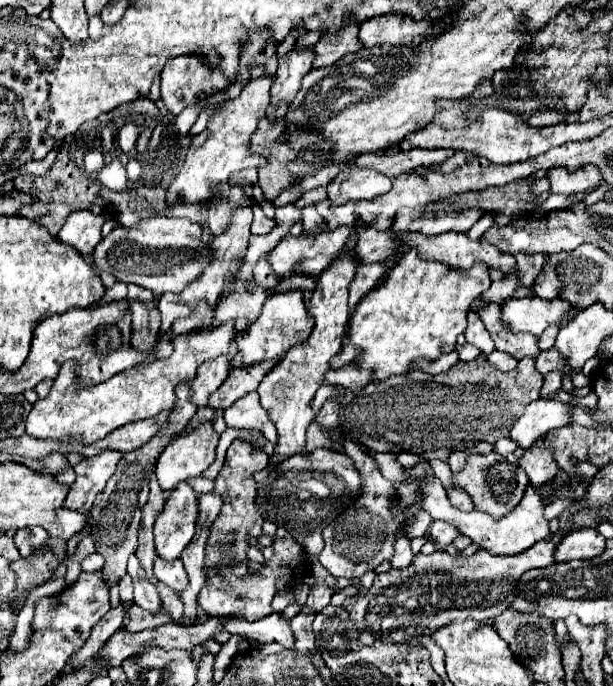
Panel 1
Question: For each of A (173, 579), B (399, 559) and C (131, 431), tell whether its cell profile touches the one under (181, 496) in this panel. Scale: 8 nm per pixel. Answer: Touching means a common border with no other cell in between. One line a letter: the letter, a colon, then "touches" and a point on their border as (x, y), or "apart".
A: touches (166, 559)
B: apart
C: apart

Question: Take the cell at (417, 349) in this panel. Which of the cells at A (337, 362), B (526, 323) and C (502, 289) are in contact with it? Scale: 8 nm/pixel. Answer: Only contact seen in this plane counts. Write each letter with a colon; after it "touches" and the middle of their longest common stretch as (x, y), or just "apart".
A: touches (354, 347)
B: apart
C: touches (486, 290)

